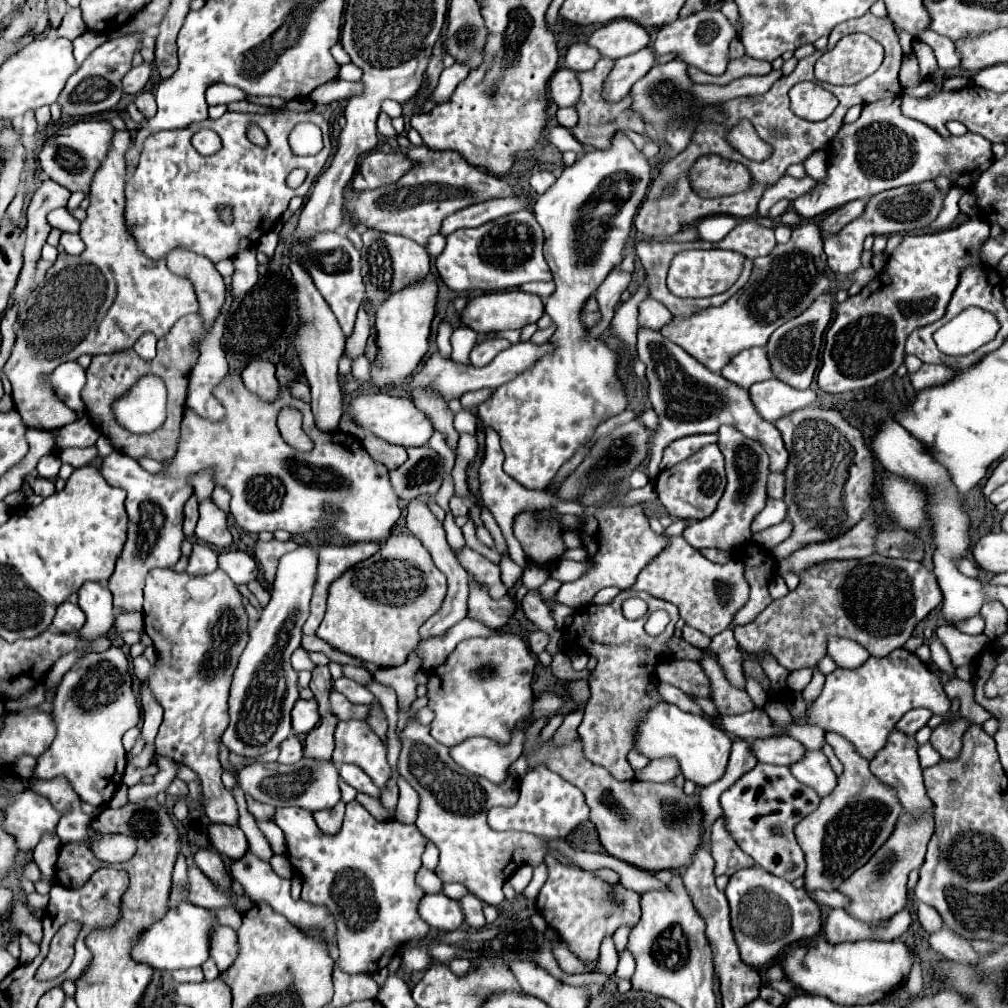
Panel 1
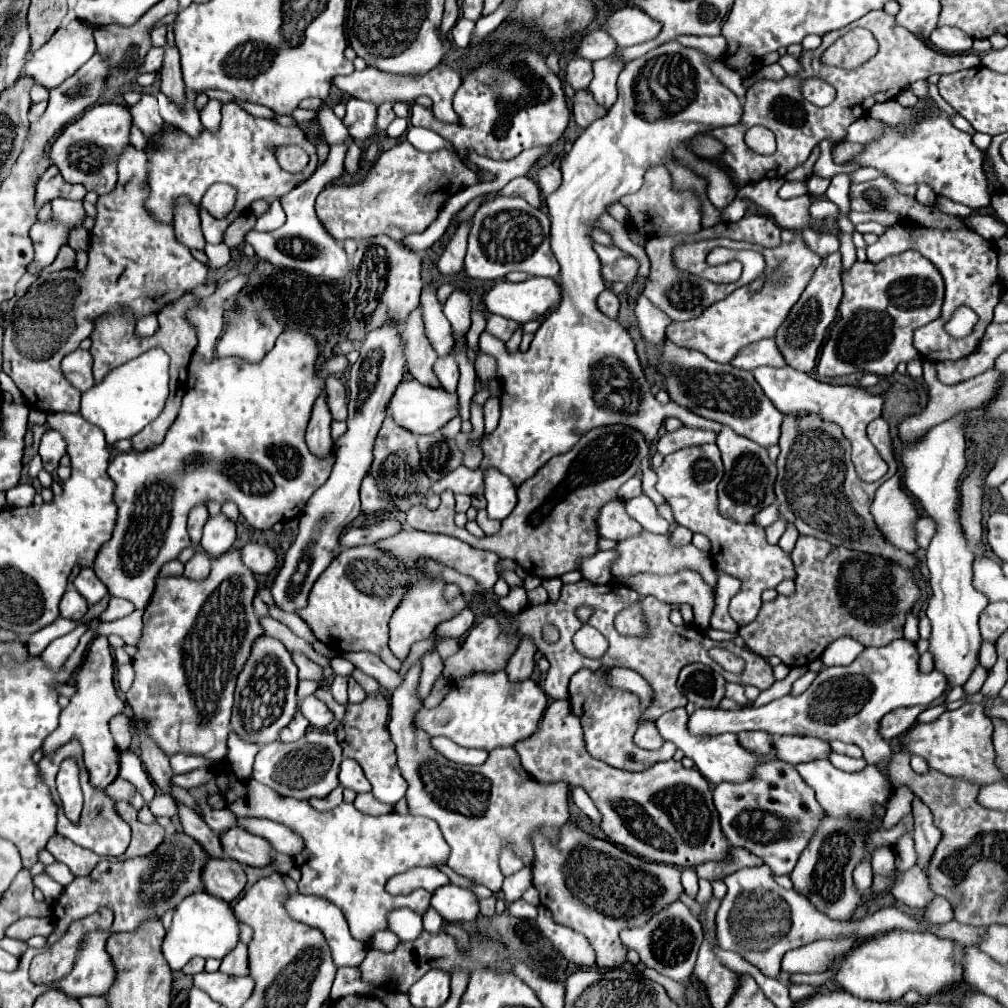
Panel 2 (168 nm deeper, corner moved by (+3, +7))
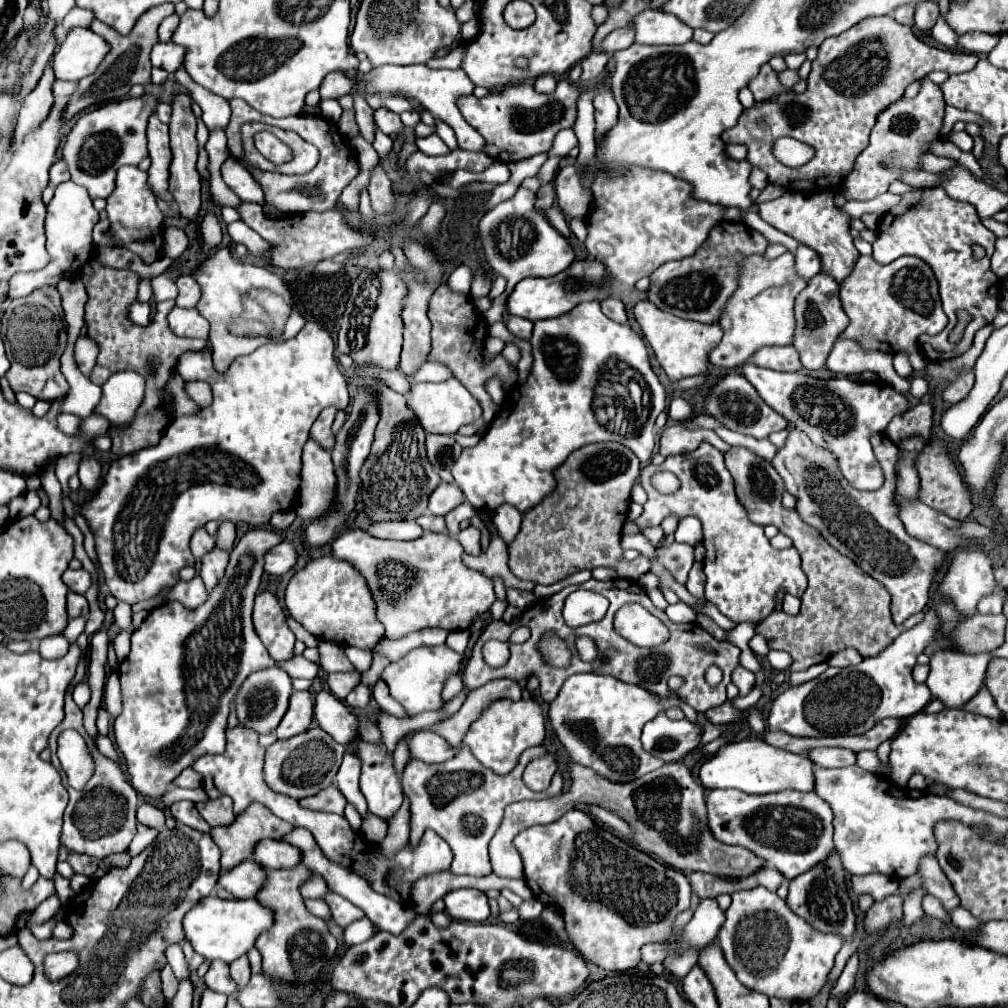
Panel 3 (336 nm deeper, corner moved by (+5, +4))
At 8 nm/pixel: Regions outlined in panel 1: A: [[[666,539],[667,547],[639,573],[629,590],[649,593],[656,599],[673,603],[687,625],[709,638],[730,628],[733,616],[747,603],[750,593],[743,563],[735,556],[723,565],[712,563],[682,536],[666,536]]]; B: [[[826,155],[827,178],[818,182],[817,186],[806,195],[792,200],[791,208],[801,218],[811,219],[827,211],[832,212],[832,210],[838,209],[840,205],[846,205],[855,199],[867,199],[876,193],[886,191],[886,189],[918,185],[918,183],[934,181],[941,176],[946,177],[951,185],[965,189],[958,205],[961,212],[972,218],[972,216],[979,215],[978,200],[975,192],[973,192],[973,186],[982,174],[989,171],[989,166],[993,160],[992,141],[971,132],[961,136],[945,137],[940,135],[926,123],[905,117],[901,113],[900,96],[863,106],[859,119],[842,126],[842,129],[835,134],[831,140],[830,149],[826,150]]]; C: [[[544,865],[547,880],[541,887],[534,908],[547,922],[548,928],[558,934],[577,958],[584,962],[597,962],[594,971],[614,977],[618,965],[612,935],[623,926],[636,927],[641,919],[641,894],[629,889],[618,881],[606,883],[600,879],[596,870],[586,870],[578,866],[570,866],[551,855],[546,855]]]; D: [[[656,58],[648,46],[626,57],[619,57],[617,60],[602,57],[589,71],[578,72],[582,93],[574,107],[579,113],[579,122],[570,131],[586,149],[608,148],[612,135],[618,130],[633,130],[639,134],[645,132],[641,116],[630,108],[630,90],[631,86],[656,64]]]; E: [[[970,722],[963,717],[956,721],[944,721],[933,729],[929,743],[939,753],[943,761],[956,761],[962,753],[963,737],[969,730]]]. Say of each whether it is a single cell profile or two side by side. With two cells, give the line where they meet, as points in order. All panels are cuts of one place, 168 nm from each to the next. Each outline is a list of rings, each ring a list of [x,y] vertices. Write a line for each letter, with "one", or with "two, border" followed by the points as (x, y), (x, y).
A: one
B: one
C: two, border (611, 936), (607, 936), (601, 942), (597, 962)
D: two, border (614, 60), (602, 82), (600, 95), (605, 100), (617, 101), (629, 94)
E: one

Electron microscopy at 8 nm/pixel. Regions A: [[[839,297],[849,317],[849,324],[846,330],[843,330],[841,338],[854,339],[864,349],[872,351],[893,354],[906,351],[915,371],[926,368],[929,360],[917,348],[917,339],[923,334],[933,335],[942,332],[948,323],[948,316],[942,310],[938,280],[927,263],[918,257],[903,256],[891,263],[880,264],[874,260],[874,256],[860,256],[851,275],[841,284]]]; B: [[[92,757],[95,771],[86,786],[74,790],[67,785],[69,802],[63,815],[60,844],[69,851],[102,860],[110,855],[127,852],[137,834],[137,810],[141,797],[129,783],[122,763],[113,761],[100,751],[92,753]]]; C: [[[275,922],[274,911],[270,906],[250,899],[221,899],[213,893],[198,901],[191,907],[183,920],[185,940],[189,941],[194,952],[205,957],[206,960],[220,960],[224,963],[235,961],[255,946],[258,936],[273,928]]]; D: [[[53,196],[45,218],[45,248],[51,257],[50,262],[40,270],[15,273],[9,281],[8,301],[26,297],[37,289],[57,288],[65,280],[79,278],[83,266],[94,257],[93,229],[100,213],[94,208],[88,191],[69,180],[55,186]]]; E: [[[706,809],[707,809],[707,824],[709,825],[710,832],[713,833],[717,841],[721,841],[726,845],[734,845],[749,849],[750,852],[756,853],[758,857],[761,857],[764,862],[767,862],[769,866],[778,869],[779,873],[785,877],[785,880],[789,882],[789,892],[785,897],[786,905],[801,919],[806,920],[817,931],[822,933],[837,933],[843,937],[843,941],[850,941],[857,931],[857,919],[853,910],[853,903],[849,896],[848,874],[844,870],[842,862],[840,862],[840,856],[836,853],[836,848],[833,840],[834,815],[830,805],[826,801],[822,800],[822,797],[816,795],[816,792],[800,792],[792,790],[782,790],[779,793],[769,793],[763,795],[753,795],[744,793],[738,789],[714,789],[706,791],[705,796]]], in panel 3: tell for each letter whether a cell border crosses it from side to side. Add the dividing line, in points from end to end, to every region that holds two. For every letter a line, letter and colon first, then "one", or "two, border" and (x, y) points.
A: one
B: one
C: one
D: one
E: two, border (835, 853), (811, 867), (788, 881)

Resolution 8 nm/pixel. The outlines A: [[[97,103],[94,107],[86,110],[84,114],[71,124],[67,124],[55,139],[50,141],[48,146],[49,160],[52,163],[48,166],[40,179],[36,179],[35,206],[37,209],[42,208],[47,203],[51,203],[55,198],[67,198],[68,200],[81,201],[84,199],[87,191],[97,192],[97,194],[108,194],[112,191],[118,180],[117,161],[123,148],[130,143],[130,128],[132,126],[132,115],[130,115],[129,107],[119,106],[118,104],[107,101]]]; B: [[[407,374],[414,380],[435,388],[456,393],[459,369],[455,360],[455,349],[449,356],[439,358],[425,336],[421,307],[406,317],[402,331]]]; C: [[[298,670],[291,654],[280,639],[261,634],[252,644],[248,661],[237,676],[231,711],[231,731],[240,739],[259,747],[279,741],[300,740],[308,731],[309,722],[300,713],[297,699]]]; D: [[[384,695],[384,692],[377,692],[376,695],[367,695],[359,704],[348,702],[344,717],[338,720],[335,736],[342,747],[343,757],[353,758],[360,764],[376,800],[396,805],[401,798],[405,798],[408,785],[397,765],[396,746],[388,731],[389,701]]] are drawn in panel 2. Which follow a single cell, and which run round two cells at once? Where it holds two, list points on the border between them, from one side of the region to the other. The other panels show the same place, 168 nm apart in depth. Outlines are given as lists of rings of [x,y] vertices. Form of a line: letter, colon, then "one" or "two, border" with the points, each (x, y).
A: two, border (52, 165), (57, 168), (67, 181), (79, 183), (86, 191)
B: two, border (438, 358), (435, 360), (433, 368), (439, 383), (443, 387)
C: two, border (298, 710), (279, 732), (279, 740)
D: one

